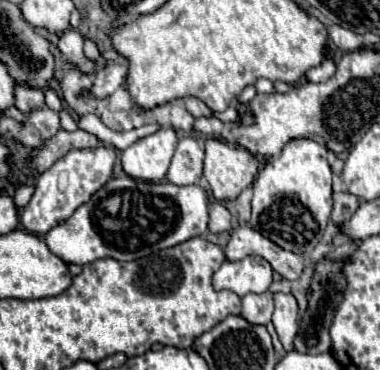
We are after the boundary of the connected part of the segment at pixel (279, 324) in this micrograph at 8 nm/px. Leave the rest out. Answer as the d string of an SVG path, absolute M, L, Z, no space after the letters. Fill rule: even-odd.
M274 294L274 302L276 302L276 308L274 308L272 322L274 322L274 328L278 332L278 338L284 350L290 352L294 350L292 342L298 332L298 322L296 322L298 304L296 304L296 298L290 294Z

